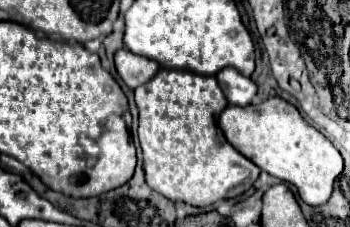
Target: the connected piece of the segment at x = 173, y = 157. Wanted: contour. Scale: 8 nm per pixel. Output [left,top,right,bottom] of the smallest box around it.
[134,68,260,206]

